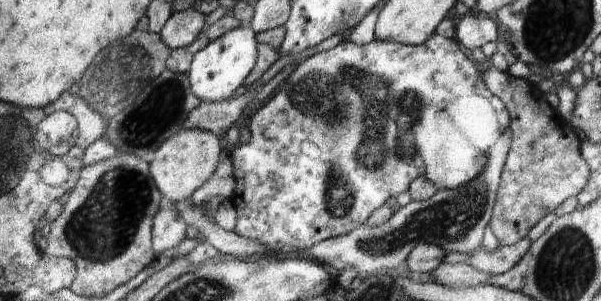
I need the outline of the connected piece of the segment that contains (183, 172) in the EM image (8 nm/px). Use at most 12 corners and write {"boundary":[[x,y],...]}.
{"boundary":[[182,128],[150,162],[171,205],[189,201],[215,172],[221,140]]}

